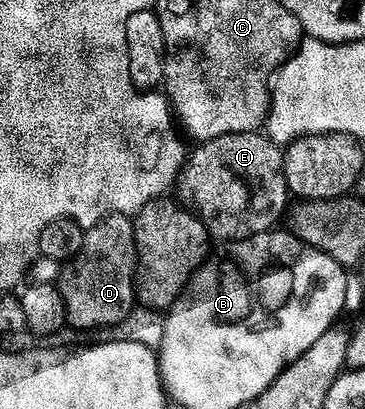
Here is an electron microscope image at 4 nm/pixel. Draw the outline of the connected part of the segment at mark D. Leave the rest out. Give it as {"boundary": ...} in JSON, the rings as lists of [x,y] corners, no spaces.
{"boundary":[[[105,215],[96,225],[85,228],[83,247],[77,255],[62,263],[62,272],[58,274],[56,284],[61,308],[65,312],[65,322],[71,323],[78,331],[98,331],[101,327],[113,329],[136,306],[134,293],[134,270],[138,267],[134,221],[129,215]]]}

